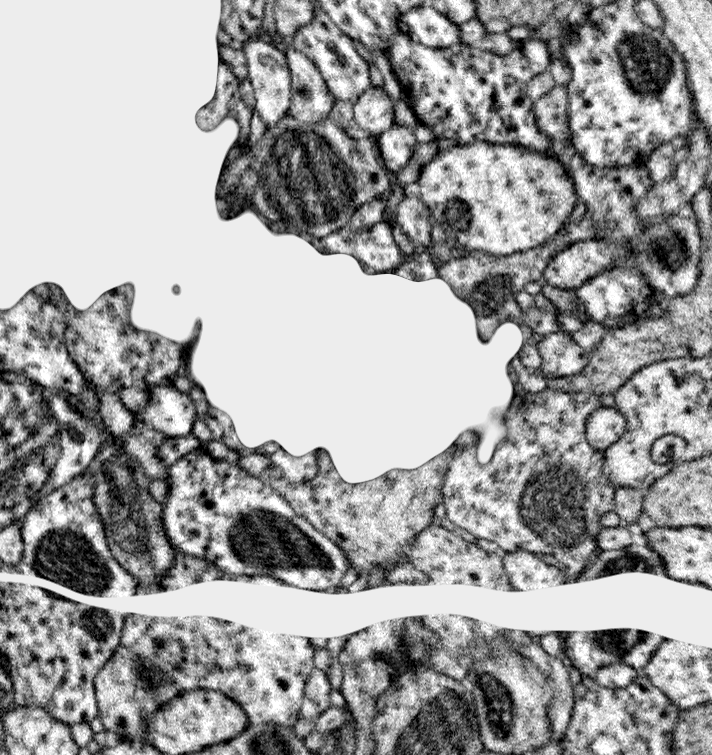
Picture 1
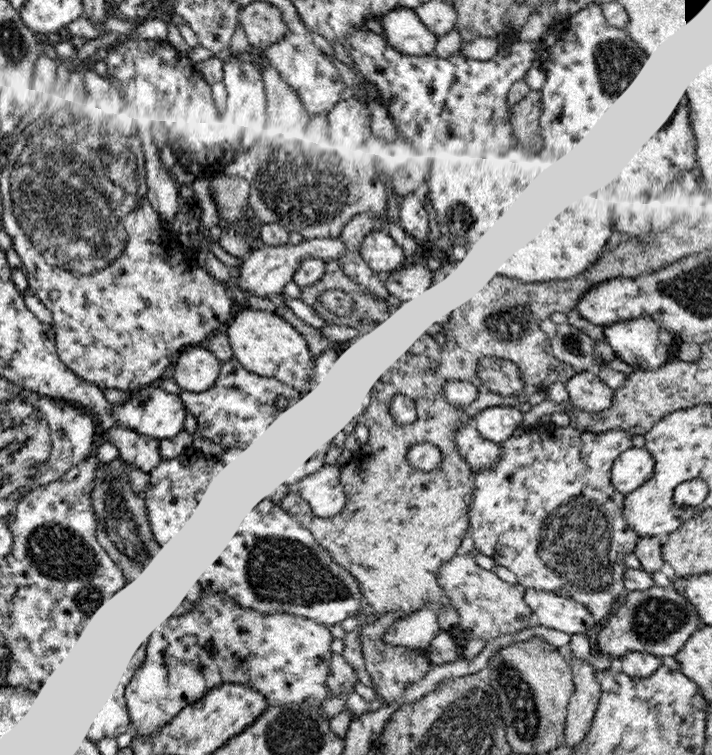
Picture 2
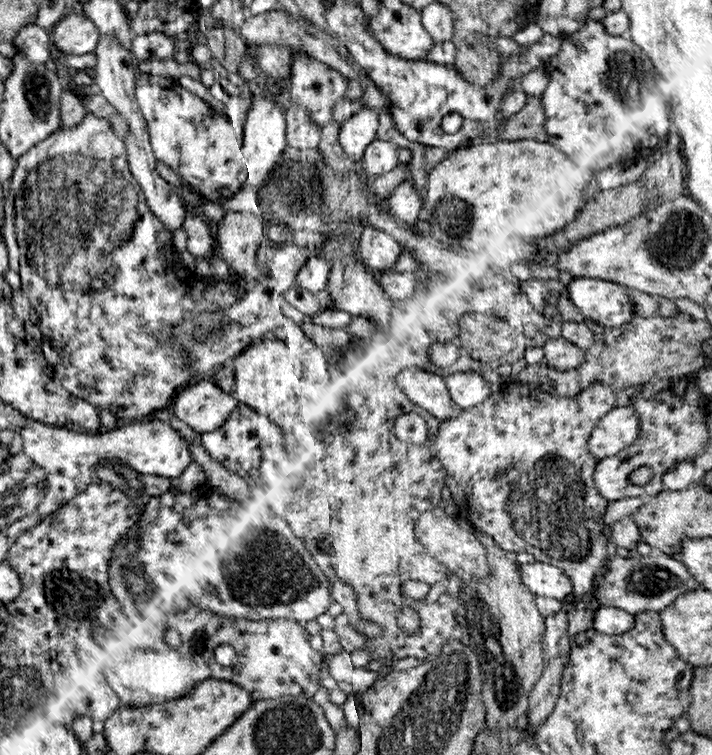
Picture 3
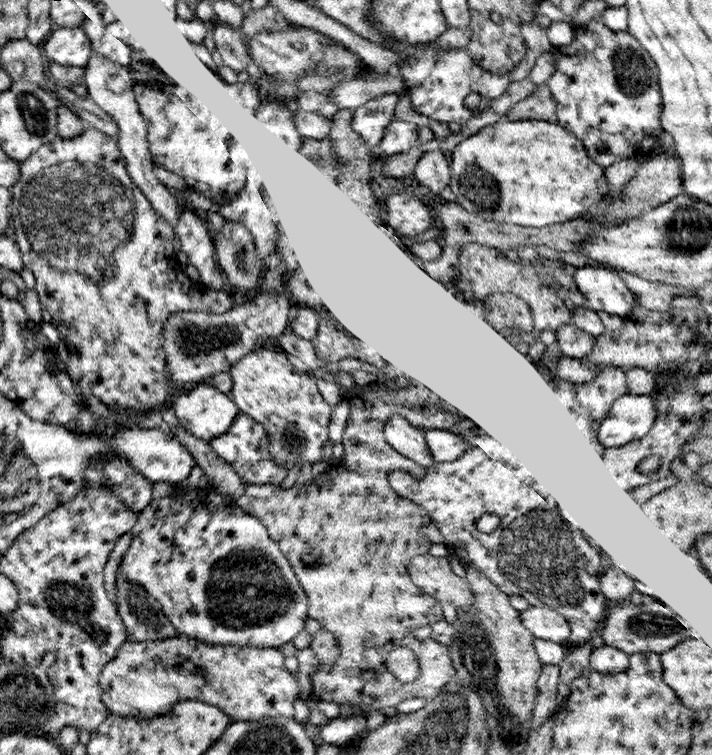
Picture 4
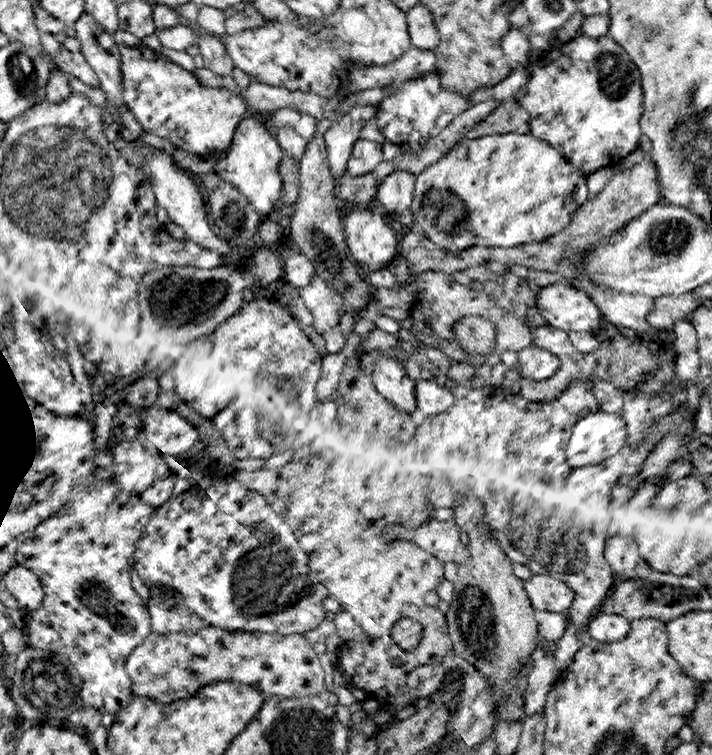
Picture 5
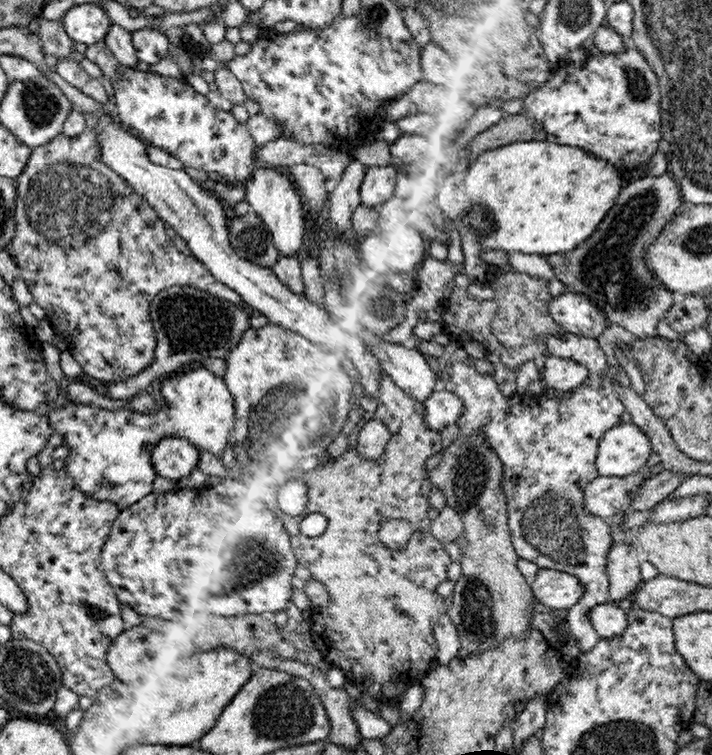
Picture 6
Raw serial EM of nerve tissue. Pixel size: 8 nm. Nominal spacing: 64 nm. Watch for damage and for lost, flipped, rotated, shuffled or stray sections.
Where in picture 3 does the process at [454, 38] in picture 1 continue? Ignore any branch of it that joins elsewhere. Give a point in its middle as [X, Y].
[398, 28]

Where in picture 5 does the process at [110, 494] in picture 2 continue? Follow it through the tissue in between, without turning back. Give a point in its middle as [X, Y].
[168, 612]

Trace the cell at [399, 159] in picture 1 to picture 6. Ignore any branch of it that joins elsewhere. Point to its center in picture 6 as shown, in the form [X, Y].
[376, 186]

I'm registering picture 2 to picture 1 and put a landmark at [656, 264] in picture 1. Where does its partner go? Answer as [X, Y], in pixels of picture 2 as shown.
[689, 306]

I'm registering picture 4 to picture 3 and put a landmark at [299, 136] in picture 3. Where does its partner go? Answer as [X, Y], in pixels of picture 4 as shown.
[309, 123]

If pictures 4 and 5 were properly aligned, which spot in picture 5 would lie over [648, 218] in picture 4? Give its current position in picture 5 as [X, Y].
[623, 228]

